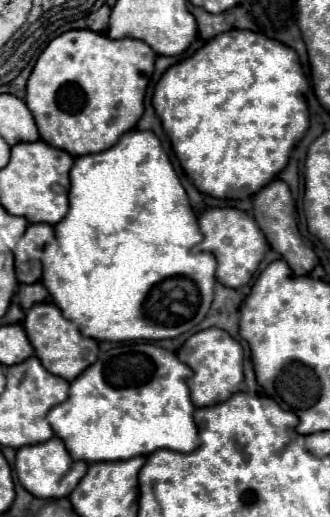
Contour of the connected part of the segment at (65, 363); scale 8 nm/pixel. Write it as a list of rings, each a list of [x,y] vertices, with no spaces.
[[[56,304],[32,306],[32,310],[28,310],[28,314],[24,318],[24,330],[26,330],[42,366],[48,372],[52,372],[52,374],[56,374],[68,382],[72,382],[80,372],[84,372],[98,358],[98,342],[82,336],[80,330],[76,328],[76,324],[66,320],[60,314],[60,308]]]

